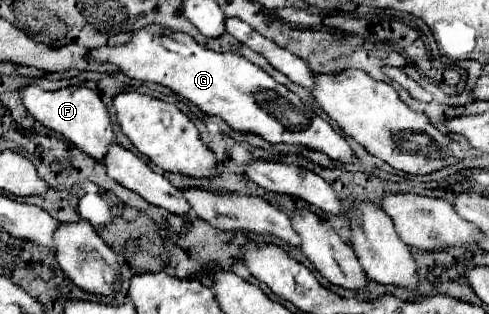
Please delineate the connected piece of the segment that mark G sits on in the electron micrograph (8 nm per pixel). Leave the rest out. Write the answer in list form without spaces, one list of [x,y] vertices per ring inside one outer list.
[[[149,25],[135,31],[127,45],[91,49],[91,57],[101,63],[117,65],[127,77],[169,87],[195,103],[203,113],[221,117],[239,133],[259,135],[273,145],[303,145],[341,163],[361,163],[341,133],[307,107],[295,93],[239,53],[215,53],[185,33],[173,33],[159,25]]]

